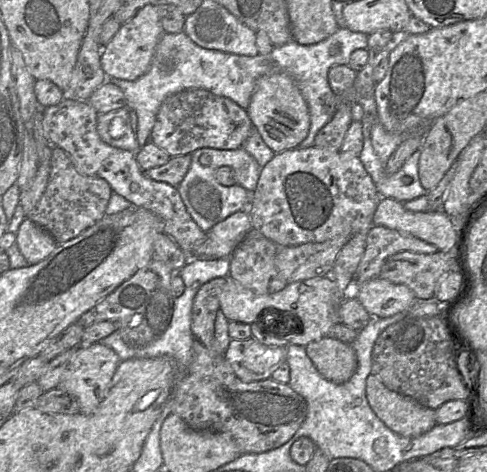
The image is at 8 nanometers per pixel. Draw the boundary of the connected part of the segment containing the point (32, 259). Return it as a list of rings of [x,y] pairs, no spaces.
[[[28,218],[21,223],[16,244],[29,265],[35,265],[46,259],[57,247],[54,237]]]

